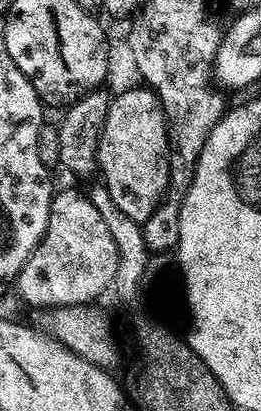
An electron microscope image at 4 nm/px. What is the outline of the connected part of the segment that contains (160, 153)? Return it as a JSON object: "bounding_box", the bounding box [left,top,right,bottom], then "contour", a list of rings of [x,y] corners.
{"bounding_box":[97,85,169,225],"contour":[[[138,85],[122,95],[112,96],[107,121],[101,127],[97,166],[111,200],[143,225],[160,205],[169,183],[169,124],[165,122],[165,111],[156,91]]]}

